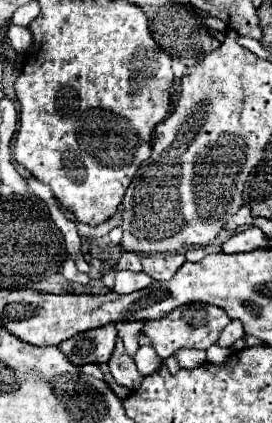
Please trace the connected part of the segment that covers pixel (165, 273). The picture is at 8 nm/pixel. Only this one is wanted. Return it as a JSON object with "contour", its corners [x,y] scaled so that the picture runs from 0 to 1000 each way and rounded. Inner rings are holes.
{"contour":[[[596,598],[596,603],[544,603],[522,612],[529,645],[551,650],[566,664],[610,664],[647,650],[647,641],[676,622],[669,598]]]}

